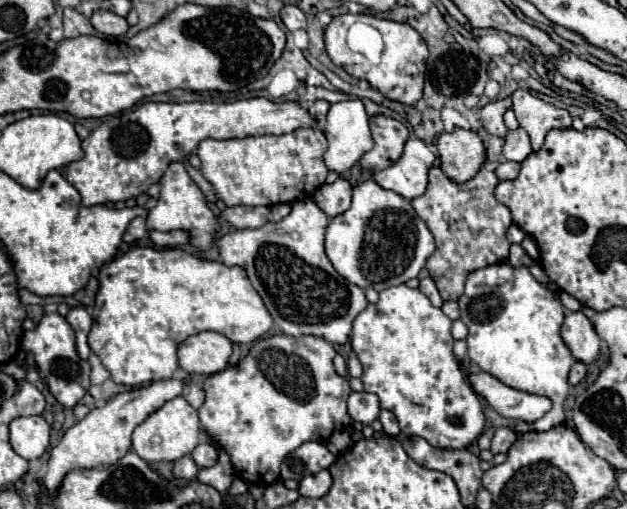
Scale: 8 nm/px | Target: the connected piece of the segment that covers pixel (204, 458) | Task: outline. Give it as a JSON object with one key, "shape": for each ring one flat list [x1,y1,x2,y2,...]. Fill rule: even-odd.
{"shape":[[200,443,194,451,192,451,192,459,196,461,198,467,210,467,218,461,218,451,212,443]]}

